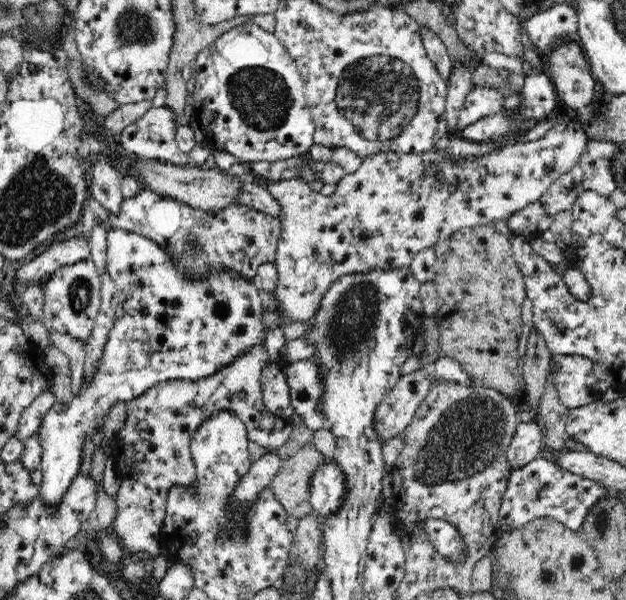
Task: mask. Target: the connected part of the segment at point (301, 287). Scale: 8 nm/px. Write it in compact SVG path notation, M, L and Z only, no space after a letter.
M573 120L571 122L561 121L555 123L545 134L537 140L516 141L509 140L509 144L501 147L495 147L486 153L474 157L453 157L453 155L447 155L447 149L439 149L433 146L433 148L419 154L415 153L400 153L387 151L372 155L365 155L360 159L360 165L357 170L350 173L344 173L344 175L336 183L336 189L331 195L323 195L323 193L316 192L309 186L309 183L305 182L302 177L290 178L289 180L282 181L271 181L271 184L267 187L269 193L273 194L281 205L283 205L283 216L281 216L281 235L278 240L278 246L276 249L276 260L275 267L277 267L277 286L271 291L277 308L275 312L271 312L267 308L263 308L262 314L262 325L264 332L267 333L269 330L275 330L275 328L283 329L284 326L294 322L307 322L312 319L321 304L322 296L327 292L329 286L342 278L344 275L349 274L368 274L374 272L376 269L383 271L392 269L401 269L406 267L410 269L410 265L413 263L413 259L417 254L425 251L429 248L435 248L436 244L449 239L453 234L456 234L461 229L470 229L471 227L479 225L491 225L495 222L507 222L508 218L511 218L515 212L523 210L529 204L537 202L547 189L553 184L554 180L557 180L562 174L570 171L579 159L583 152L585 152L587 143L589 142L587 134L581 130L580 120Z

